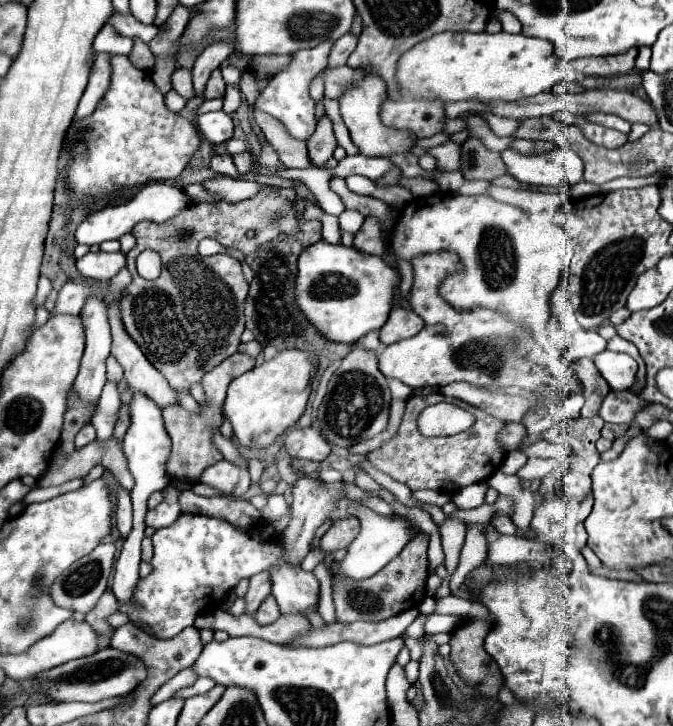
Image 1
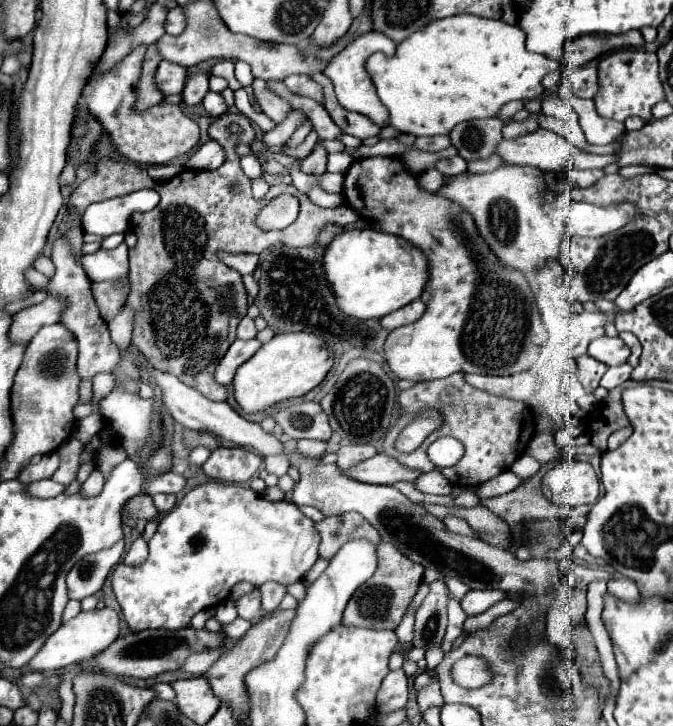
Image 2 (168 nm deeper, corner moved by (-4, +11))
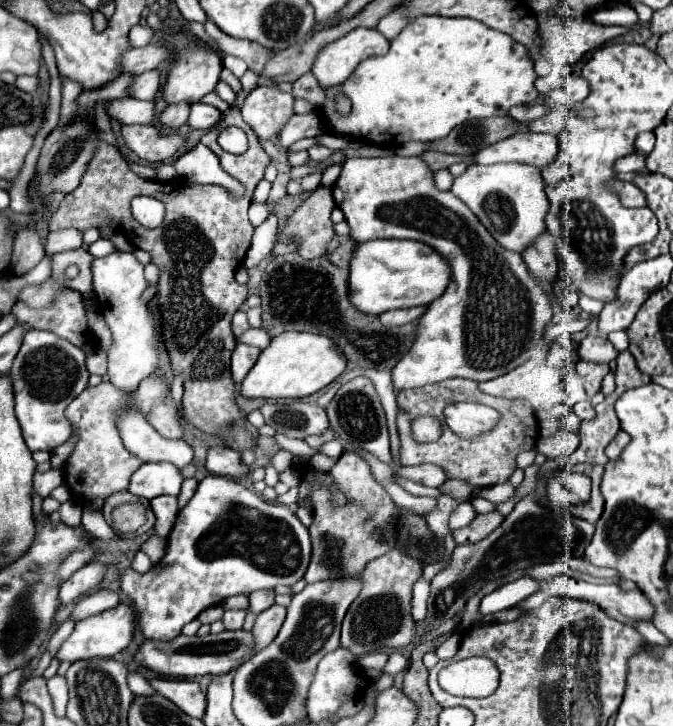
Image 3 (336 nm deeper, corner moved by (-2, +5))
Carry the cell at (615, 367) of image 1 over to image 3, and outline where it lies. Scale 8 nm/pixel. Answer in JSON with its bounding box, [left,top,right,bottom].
[577,336,619,364]

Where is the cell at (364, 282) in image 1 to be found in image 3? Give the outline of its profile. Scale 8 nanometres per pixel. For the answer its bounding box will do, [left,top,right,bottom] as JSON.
[349,240,449,316]

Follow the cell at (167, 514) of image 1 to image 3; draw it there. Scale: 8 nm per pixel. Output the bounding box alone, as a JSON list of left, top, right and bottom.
[151,496,179,536]

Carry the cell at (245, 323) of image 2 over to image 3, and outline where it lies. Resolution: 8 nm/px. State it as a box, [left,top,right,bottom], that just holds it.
[233,310,249,338]

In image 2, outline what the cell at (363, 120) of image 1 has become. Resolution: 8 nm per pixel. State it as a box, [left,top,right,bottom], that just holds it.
[323,30,395,128]

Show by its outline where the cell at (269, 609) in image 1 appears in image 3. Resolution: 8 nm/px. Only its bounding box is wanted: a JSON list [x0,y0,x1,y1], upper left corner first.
[249,590,275,614]

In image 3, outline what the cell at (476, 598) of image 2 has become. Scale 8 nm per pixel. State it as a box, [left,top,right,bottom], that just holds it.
[481,576,541,614]

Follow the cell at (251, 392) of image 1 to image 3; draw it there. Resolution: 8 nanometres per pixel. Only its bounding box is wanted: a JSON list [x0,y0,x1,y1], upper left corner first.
[241,332,347,398]

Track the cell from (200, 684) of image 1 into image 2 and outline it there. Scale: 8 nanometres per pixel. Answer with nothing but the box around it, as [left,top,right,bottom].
[151,682,175,700]

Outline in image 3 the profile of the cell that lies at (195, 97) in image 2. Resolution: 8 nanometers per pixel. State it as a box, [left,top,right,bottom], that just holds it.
[159,102,191,128]

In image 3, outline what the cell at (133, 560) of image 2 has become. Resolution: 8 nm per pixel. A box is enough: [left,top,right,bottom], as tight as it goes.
[131,552,151,572]

